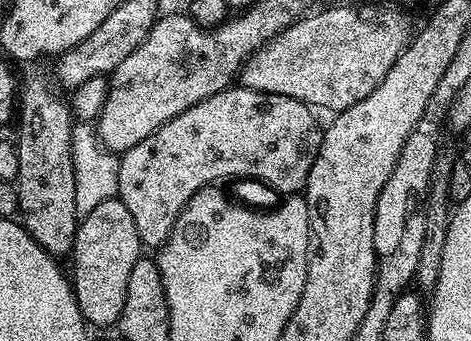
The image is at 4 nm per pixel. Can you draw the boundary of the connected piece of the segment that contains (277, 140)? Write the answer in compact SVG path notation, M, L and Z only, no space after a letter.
M233 84L228 89L210 96L190 108L186 108L186 112L182 112L178 116L174 116L174 120L162 124L153 134L146 136L146 140L134 144L134 148L123 151L119 155L120 167L118 168L117 192L120 202L126 204L126 208L130 212L130 217L134 219L134 228L138 228L138 236L141 243L145 247L153 246L153 248L159 248L163 246L165 240L170 236L170 232L174 228L174 224L178 220L182 208L186 208L186 204L203 186L223 183L223 178L253 178L254 181L261 182L262 185L269 186L272 190L277 190L280 196L299 195L303 191L306 180L310 176L310 168L318 156L318 148L320 147L322 122L319 122L315 116L317 117L313 107L308 106L304 102L294 100L290 96L278 96L270 92L258 92L239 84Z

